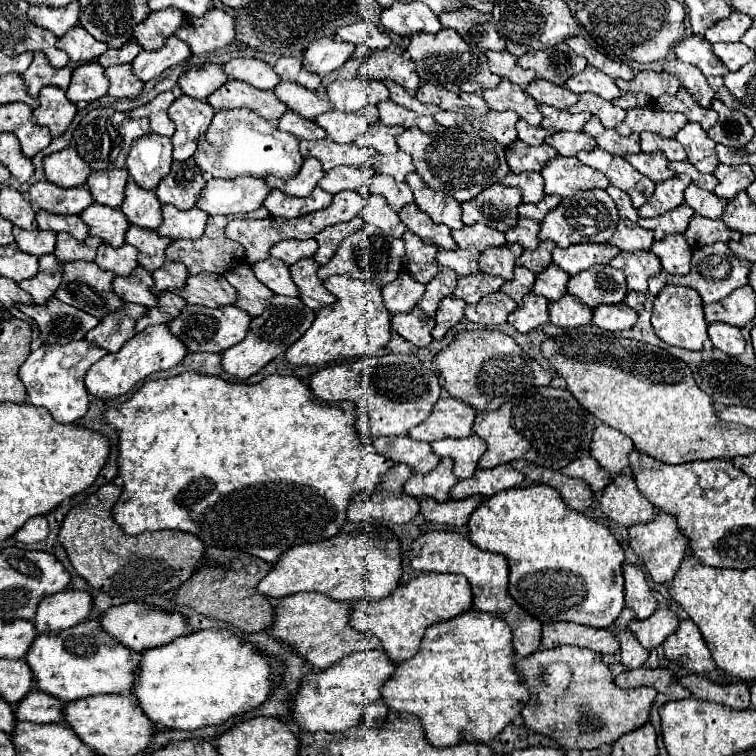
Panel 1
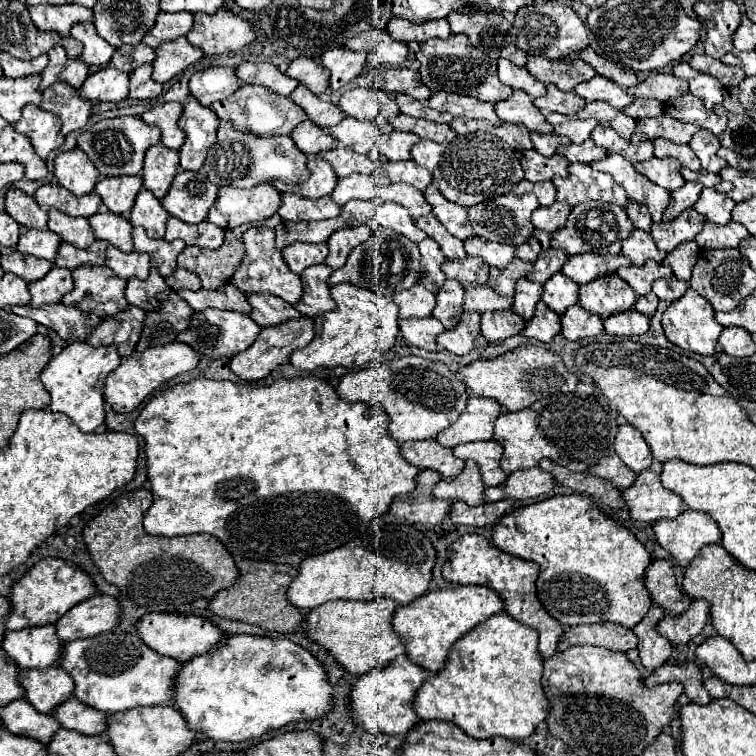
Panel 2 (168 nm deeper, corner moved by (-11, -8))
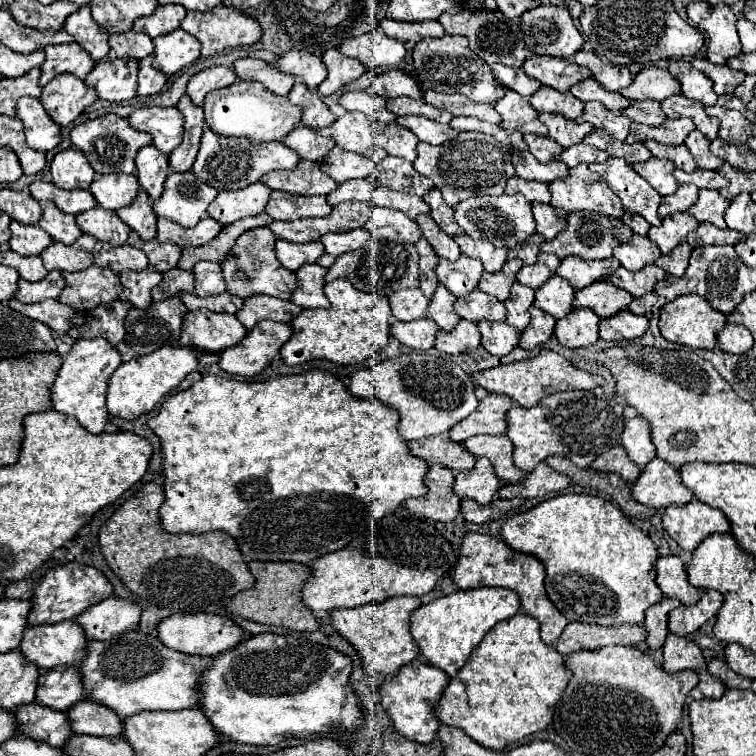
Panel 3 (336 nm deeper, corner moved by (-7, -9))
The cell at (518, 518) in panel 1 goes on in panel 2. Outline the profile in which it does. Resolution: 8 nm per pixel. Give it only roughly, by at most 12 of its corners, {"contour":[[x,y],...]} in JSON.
{"contour":[[590,497],[516,509],[492,543],[542,567],[562,625],[628,629],[652,555]]}

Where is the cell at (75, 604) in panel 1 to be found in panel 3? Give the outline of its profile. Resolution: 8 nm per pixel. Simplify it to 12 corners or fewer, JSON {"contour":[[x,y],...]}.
{"contour":[[106,598],[74,618],[88,640],[110,640],[140,622],[132,600]]}

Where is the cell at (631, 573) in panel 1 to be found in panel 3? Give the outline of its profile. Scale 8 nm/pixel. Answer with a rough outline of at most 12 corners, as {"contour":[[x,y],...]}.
{"contour":[[678,556],[656,560],[656,584],[664,596],[692,606],[700,590],[688,582]]}

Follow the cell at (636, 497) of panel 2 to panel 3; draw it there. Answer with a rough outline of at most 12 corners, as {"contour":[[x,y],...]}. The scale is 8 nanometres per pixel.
{"contour":[[654,458],[632,484],[648,508],[688,504],[676,468]]}

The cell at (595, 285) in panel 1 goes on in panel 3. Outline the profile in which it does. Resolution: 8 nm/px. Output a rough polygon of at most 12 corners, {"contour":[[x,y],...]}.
{"contour":[[600,280],[576,290],[574,306],[600,318],[628,308],[632,294]]}

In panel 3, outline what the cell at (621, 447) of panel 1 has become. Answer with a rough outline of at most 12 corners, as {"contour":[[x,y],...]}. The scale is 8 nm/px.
{"contour":[[626,422],[620,444],[644,468],[656,456],[648,422]]}

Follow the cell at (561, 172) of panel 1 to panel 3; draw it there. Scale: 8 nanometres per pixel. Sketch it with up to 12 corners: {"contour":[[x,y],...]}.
{"contour":[[586,164],[550,182],[550,204],[620,218],[622,200]]}

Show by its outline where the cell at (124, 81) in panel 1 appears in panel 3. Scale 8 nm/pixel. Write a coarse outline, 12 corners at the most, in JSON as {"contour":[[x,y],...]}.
{"contour":[[152,56],[140,62],[138,96],[154,96],[166,74],[152,68]]}

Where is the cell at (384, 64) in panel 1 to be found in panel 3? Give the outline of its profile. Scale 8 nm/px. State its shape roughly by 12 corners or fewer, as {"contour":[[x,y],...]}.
{"contour":[[402,70],[378,74],[368,88],[382,98],[422,100],[419,82]]}

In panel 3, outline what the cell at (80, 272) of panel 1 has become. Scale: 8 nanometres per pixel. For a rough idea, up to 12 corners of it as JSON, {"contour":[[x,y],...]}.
{"contour":[[110,268],[66,272],[62,304],[112,304],[122,282]]}

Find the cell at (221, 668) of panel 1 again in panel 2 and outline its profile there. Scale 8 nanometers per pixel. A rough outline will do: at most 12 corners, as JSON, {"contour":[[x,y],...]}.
{"contour":[[230,635],[176,677],[174,707],[248,741],[332,705],[290,639]]}

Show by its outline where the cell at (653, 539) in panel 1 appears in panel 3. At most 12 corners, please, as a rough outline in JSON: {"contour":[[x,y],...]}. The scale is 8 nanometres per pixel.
{"contour":[[698,500],[666,508],[662,526],[694,552],[706,536],[730,530],[722,512]]}

